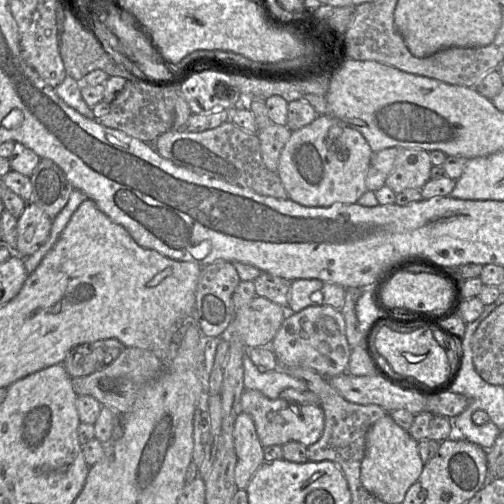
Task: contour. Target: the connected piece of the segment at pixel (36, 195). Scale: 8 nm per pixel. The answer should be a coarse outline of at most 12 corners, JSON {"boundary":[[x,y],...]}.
{"boundary":[[52,160],[30,176],[32,203],[51,218],[66,206],[73,186]]}

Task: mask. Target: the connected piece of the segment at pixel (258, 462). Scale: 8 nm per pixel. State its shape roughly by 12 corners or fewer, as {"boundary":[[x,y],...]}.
{"boundary":[[252,417],[235,419],[234,480],[245,490],[264,462]]}

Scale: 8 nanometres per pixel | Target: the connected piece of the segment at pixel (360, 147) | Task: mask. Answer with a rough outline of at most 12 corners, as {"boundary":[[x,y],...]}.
{"boundary":[[331,115],[293,131],[278,165],[289,199],[357,203],[373,155]]}

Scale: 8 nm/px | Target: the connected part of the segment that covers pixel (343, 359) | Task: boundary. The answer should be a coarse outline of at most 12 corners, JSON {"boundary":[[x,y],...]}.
{"boundary":[[288,311],[270,348],[280,369],[347,372],[344,316]]}

